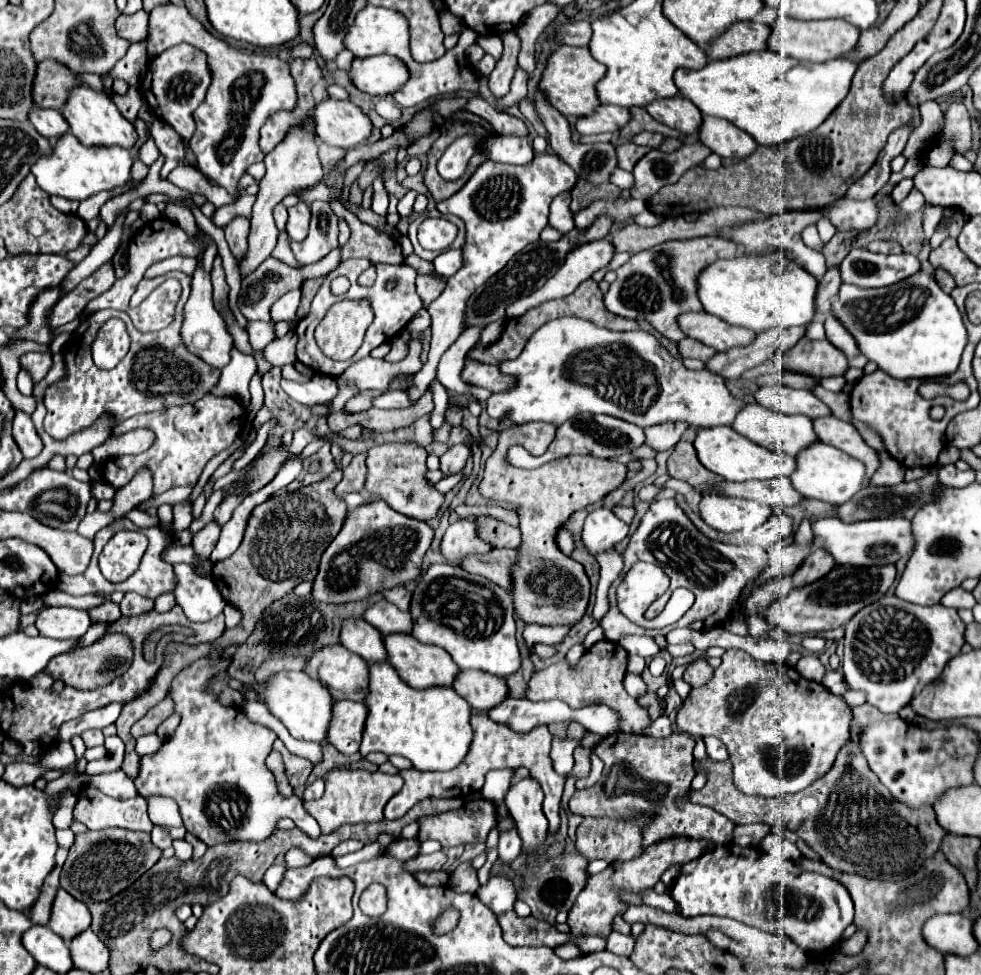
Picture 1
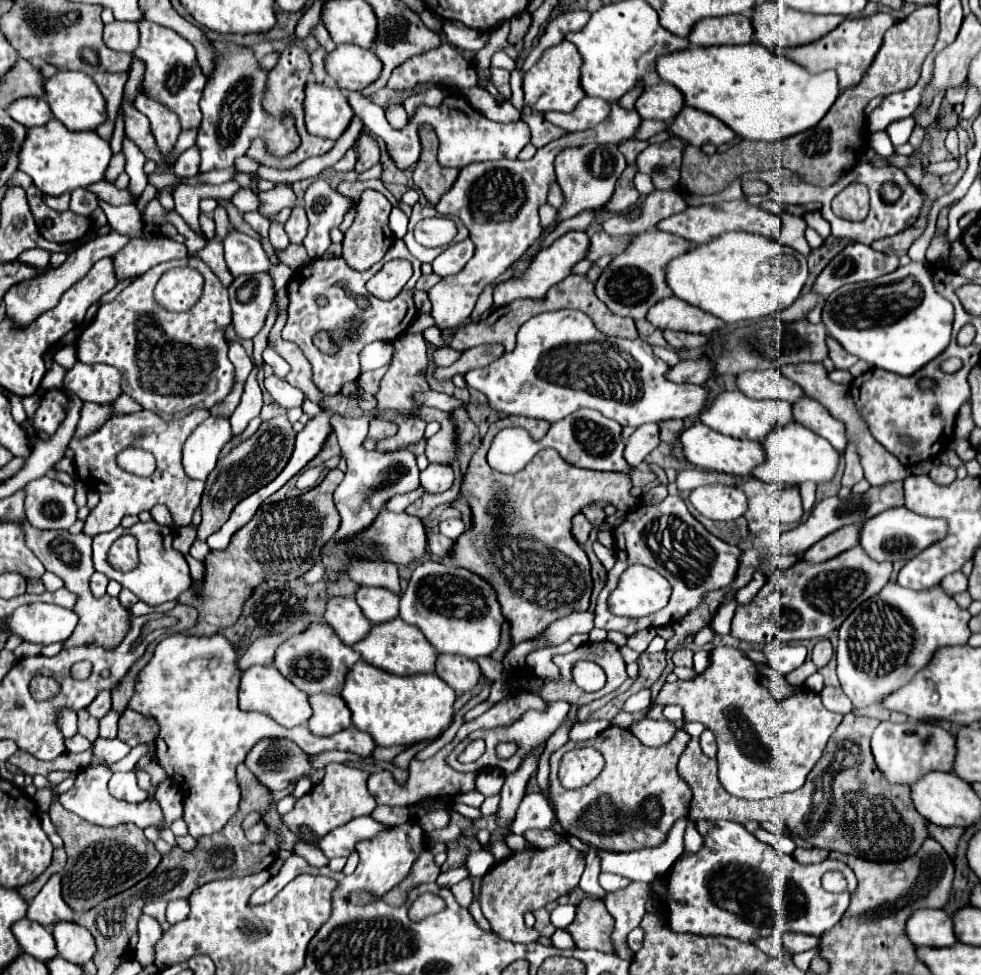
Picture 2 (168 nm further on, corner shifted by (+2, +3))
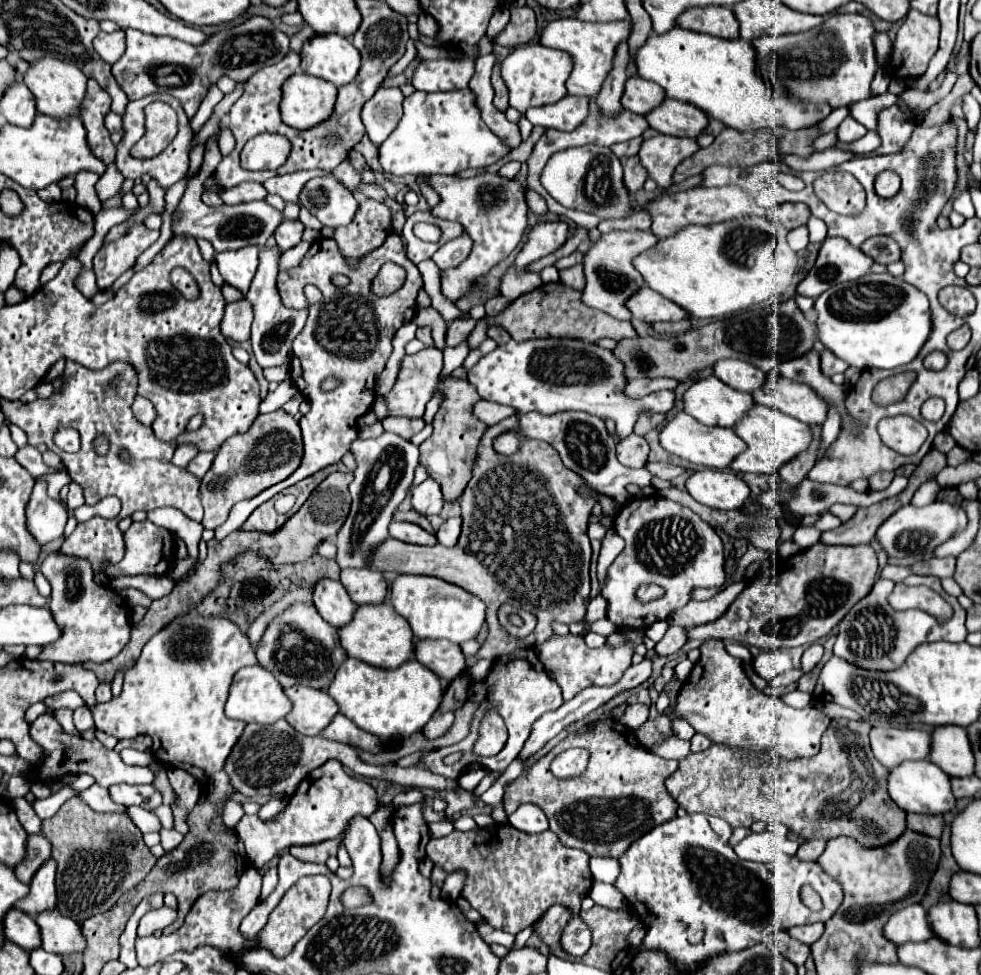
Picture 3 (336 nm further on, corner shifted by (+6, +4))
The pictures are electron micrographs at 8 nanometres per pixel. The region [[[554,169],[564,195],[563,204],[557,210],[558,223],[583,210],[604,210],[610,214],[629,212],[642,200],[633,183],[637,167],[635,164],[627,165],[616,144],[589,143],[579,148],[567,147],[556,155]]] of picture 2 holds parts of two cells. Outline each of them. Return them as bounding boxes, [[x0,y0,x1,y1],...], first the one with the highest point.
[[554,143,627,223],[601,164,640,214]]

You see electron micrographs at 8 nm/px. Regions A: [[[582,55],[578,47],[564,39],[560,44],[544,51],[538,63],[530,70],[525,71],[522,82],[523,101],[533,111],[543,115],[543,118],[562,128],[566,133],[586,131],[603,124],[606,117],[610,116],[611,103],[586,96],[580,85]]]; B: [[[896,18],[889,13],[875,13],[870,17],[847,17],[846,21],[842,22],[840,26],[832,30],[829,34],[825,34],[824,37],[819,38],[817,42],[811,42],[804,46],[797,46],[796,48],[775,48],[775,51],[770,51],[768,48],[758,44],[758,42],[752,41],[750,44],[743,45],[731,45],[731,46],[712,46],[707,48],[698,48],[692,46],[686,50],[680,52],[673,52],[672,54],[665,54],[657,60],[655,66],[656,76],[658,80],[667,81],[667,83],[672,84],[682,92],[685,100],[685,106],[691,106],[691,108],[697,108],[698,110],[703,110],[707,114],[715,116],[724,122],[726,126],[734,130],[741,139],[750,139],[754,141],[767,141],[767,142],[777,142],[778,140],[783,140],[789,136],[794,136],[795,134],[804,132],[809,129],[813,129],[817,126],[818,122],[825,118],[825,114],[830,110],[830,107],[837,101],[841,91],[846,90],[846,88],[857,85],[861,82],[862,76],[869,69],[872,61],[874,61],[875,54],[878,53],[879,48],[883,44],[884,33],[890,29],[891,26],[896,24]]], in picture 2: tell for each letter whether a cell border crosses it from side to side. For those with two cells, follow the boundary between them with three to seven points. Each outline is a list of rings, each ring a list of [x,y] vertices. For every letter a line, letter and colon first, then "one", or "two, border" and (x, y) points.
A: two, border (586, 96), (570, 111), (552, 110), (545, 111), (542, 114)
B: two, border (774, 53), (793, 59), (811, 72), (831, 68), (837, 75), (841, 90)

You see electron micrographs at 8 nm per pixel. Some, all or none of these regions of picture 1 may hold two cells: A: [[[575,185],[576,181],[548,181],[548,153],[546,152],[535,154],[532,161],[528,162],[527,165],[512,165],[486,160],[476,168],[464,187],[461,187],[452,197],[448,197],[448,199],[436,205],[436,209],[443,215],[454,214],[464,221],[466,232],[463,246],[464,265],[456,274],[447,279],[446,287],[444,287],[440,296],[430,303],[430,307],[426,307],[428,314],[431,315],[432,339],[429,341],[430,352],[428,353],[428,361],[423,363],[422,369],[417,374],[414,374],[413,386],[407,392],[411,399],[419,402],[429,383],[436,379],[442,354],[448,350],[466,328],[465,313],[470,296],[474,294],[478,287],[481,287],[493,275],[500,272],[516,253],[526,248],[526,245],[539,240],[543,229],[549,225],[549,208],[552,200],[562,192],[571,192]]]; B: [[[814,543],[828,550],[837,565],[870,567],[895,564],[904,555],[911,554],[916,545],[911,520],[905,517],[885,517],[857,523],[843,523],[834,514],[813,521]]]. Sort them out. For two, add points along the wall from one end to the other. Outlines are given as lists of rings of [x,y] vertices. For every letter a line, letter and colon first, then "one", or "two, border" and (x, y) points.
A: one
B: one

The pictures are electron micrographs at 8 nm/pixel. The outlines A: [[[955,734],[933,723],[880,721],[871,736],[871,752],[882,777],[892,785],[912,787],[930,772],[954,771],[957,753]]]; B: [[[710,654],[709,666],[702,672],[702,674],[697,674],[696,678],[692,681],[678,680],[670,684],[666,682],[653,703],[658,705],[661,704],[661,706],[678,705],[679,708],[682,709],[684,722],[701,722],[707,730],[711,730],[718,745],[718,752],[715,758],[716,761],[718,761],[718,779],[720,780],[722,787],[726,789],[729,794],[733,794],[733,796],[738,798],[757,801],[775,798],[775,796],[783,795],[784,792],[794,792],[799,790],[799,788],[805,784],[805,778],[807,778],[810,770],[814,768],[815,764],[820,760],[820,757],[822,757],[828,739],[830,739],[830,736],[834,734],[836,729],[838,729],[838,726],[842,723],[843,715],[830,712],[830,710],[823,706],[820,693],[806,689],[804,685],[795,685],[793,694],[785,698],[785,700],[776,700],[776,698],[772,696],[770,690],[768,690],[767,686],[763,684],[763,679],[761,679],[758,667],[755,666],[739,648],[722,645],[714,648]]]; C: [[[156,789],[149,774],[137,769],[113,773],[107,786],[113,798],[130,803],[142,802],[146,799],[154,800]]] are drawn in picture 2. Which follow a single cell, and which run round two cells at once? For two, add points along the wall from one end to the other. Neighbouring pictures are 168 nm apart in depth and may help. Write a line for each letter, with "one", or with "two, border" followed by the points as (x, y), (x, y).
A: one
B: one
C: two, border (133, 771), (137, 784), (149, 798)

